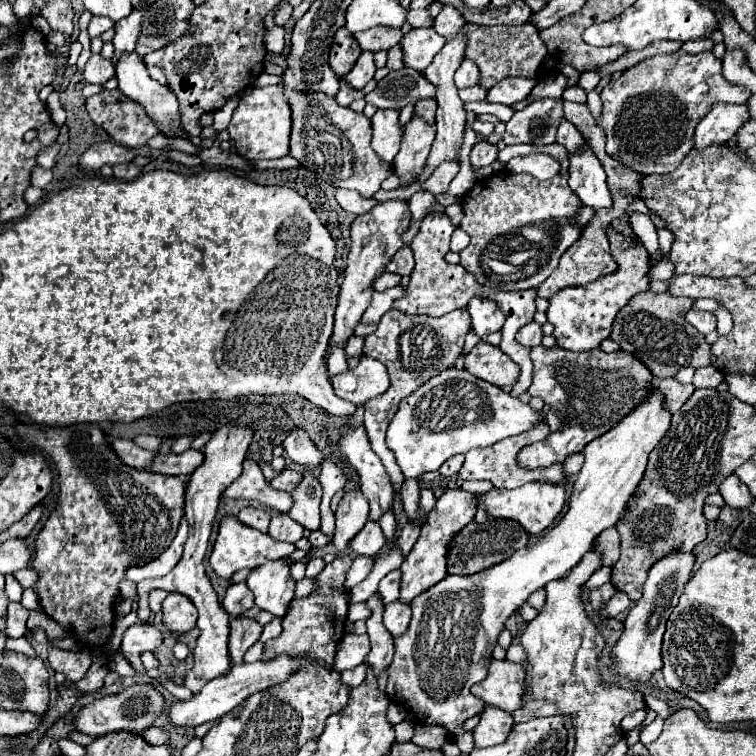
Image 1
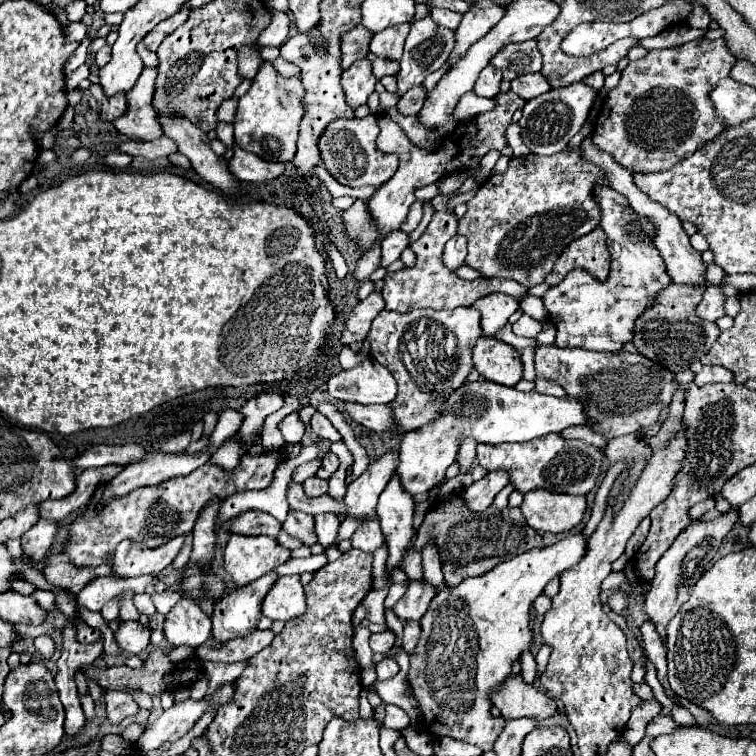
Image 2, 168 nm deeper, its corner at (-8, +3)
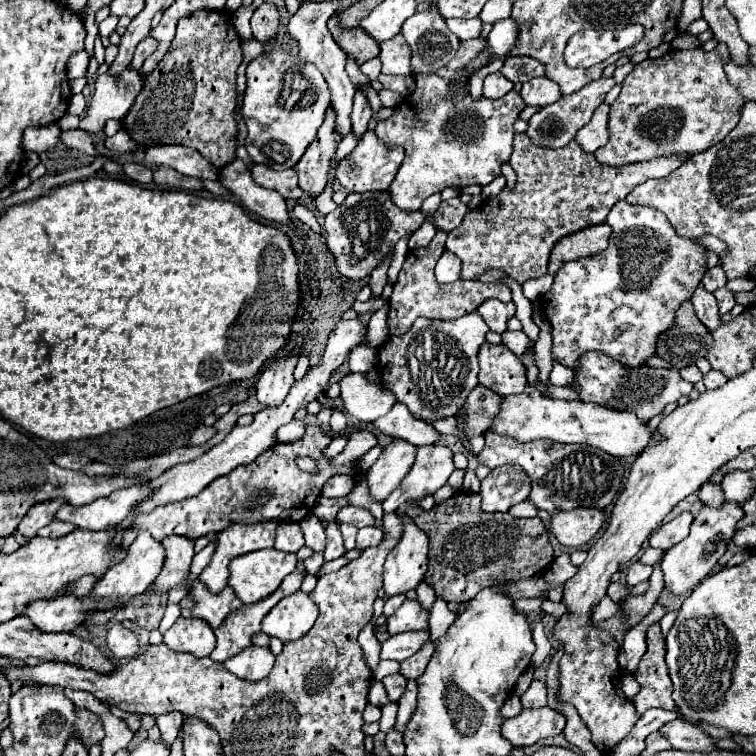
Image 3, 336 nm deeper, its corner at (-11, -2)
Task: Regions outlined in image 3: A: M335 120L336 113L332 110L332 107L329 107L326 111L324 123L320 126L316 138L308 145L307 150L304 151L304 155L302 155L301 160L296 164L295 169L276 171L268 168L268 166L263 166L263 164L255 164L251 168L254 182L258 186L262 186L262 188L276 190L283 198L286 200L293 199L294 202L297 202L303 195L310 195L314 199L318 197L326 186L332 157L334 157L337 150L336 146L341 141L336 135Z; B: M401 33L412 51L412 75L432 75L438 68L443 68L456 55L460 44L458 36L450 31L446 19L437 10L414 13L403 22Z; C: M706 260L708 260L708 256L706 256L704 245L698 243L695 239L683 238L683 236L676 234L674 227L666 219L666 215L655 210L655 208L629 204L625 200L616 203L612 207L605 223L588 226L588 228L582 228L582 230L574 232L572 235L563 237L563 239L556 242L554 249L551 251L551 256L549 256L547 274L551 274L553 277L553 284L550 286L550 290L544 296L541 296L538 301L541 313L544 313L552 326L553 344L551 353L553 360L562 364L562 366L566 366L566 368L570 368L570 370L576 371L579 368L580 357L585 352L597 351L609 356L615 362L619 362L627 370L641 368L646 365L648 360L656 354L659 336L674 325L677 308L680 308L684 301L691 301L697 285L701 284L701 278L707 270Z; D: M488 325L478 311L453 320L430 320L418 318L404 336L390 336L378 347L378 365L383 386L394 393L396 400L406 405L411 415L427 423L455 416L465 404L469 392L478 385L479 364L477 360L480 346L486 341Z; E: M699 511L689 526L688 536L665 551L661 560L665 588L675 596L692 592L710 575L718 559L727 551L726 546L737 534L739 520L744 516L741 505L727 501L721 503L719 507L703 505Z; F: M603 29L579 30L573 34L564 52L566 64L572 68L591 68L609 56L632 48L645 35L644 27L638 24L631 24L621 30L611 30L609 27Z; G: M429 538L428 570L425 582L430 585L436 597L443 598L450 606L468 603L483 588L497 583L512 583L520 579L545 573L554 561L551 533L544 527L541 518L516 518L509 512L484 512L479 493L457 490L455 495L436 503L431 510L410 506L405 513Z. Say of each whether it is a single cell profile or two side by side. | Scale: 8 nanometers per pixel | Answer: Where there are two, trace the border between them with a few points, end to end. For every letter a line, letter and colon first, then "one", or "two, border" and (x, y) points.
A: two, border (295, 168), (298, 186), (303, 194)
B: one
C: two, border (605, 223), (611, 230), (606, 247), (594, 254), (566, 261), (557, 270), (554, 277)
D: one
E: one
F: one
G: one

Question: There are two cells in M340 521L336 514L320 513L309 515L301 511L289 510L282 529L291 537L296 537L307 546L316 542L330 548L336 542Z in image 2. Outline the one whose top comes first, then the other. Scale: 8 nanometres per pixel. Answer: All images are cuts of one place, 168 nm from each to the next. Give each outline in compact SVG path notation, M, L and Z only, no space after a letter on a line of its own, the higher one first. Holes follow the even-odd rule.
M289 510L282 529L291 537L296 537L307 546L312 546L318 542L318 537L314 534L314 516L301 511Z
M320 513L314 515L314 534L322 547L330 548L336 542L340 521L336 514Z

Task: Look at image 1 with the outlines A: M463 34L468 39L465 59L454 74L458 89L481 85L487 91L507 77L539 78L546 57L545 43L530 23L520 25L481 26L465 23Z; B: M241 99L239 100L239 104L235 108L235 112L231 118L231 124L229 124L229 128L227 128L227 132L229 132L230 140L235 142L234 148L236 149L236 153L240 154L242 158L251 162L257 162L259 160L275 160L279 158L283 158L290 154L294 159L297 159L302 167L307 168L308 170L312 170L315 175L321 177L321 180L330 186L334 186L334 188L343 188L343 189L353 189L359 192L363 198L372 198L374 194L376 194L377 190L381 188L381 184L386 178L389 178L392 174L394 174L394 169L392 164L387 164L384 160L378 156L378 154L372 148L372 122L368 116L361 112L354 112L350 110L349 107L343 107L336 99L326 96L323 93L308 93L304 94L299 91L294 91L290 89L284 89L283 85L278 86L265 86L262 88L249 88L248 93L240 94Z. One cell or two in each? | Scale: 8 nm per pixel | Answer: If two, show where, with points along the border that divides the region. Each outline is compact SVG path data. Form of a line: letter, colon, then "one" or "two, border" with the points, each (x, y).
A: two, border (465, 59), (468, 58), (477, 66), (479, 70), (479, 84)
B: two, border (284, 89), (283, 93), (288, 100), (291, 110), (290, 153)

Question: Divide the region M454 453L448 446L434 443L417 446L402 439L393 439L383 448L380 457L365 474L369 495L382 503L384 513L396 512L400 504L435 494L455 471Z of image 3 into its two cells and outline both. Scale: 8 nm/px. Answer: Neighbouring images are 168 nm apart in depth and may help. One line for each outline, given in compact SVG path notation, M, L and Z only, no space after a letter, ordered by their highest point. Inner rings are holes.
M393 439L383 448L380 457L365 474L371 498L380 503L387 500L410 472L416 453L416 445L402 439Z
M434 443L417 446L416 459L398 488L384 500L384 513L396 512L400 504L435 494L455 471L454 453L448 446Z

